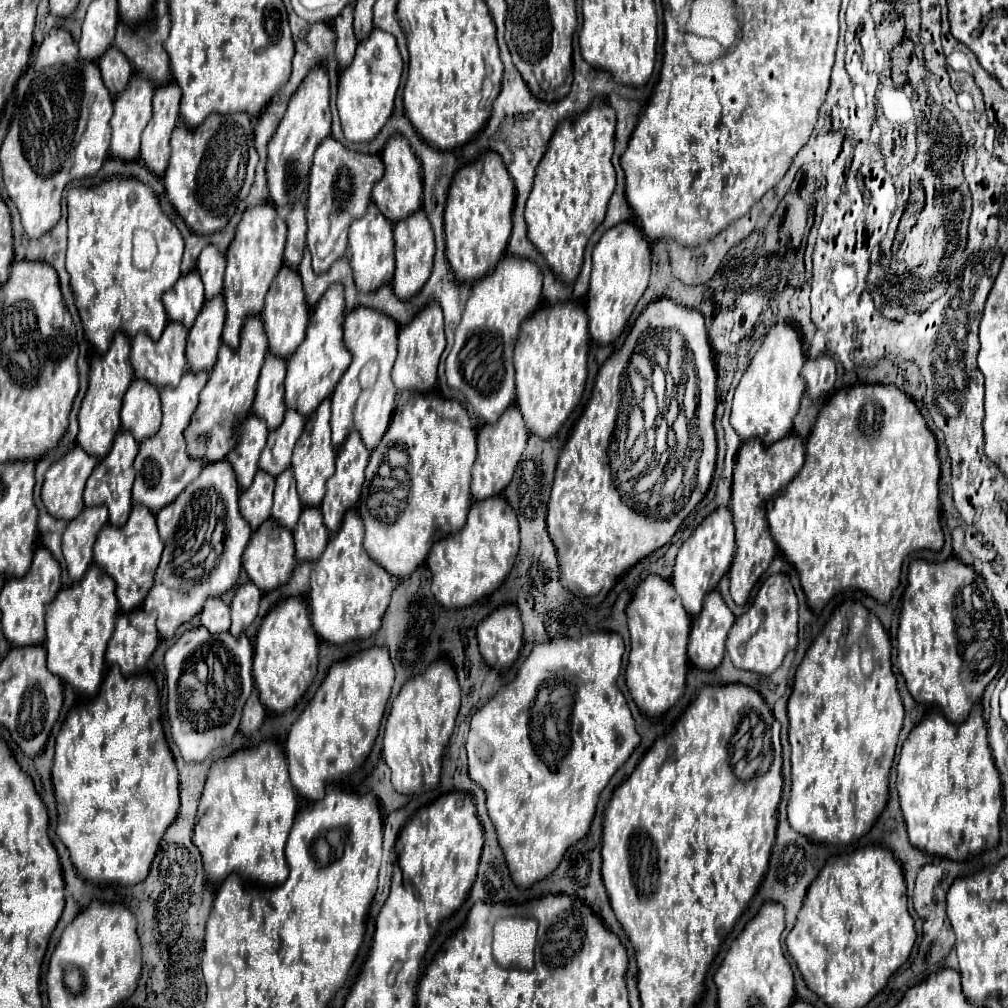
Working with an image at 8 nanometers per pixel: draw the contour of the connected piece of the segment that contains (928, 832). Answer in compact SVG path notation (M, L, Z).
M973 706L961 724L947 722L943 714L929 714L917 724L899 756L897 790L907 836L917 850L967 860L995 848L1003 798L981 708Z

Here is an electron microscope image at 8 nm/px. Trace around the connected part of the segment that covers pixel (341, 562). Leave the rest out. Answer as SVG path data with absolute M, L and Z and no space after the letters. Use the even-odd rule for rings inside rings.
M347 512L343 526L331 536L325 552L311 572L311 624L317 636L329 644L345 644L375 634L389 606L395 578L373 562L363 550L363 522L355 512Z

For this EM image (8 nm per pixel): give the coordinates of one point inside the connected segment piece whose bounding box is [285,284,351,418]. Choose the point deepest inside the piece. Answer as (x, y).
(313, 371)

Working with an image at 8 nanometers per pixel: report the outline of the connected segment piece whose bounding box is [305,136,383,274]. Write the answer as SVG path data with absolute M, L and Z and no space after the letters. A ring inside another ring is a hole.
M327 136L315 150L305 218L309 224L307 248L313 256L313 270L317 274L325 272L335 260L345 256L349 226L355 218L365 214L371 204L371 188L379 178L383 178L381 156L347 150L333 136Z

